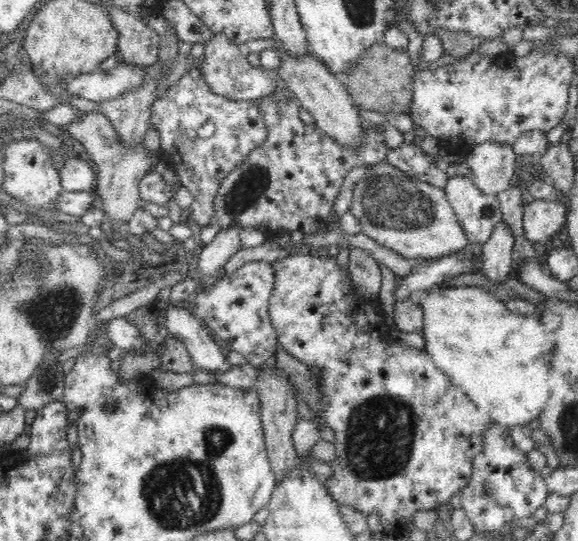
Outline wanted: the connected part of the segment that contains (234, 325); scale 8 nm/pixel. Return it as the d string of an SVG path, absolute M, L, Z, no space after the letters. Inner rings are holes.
M264 260L250 261L197 293L192 309L193 314L208 325L217 341L228 343L256 367L272 362L279 345L276 328L268 315L268 297L276 283L274 277L272 264Z

